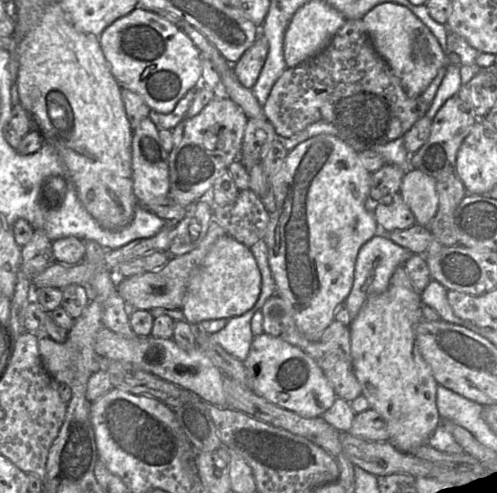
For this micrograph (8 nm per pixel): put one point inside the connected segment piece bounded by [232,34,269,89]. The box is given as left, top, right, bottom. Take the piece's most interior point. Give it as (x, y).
(247, 69)

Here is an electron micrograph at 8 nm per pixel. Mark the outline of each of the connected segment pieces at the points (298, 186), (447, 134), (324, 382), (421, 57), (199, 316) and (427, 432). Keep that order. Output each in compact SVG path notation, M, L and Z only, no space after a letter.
M329 134L317 135L298 144L289 151L279 171L270 178L269 185L275 195L276 209L270 214L270 221L264 237L268 247L268 262L277 293L291 305L296 327L310 341L318 341L325 329L335 320L336 307L346 300L352 289L355 264L360 248L375 235L381 233L379 224L372 212L369 198L370 184L371 173L362 165L358 153L339 138Z
M458 94L449 98L433 119L428 140L409 157L410 168L418 169L437 181L446 180L448 176L455 173L458 150L478 119L466 107Z
M265 332L254 337L248 356L243 362L251 389L269 402L302 417L322 417L338 398L318 364L300 348L281 338Z
M392 2L381 3L362 20L375 50L400 79L406 94L411 98L418 98L443 66L461 66L460 57L454 53L446 56L430 29L405 6Z
M225 234L215 241L190 276L181 309L190 324L211 319L230 319L250 310L260 292L261 272L250 248Z
M390 285L390 287L382 294L367 300L349 325L353 370L361 385L362 395L368 400L370 408L377 411L387 423L391 437L389 442L391 442L399 451L408 454L412 454L412 451L416 448L426 445L429 437L433 434L435 429L442 424L442 419L440 418L437 409L437 388L439 384L435 380L430 366L422 357L416 340L416 327L420 321L423 320L422 306L421 293L418 293L416 290L408 290L404 287L392 287Z

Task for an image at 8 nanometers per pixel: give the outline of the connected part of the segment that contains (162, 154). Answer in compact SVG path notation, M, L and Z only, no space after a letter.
M149 116L133 130L133 191L140 206L169 192L169 152L163 148L158 130Z

